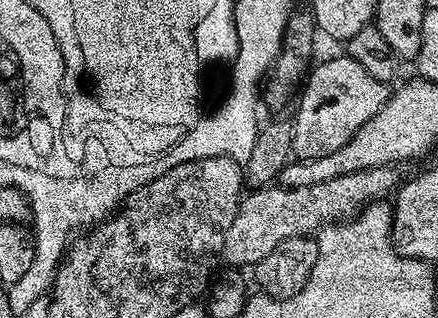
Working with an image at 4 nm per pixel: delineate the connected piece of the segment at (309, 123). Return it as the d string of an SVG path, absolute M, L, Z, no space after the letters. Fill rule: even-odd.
M347 54L333 56L322 64L314 63L304 77L299 99L295 104L297 116L292 117L294 134L292 155L299 160L314 160L335 154L353 135L389 101L391 92L386 81L376 80L359 62Z

